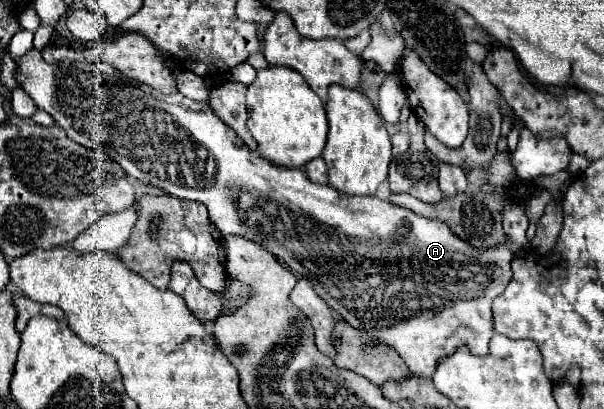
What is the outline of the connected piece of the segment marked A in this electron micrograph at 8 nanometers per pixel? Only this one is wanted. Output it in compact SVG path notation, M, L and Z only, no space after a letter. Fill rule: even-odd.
M33 48L19 60L17 82L33 98L37 108L49 112L77 144L103 150L135 180L163 188L175 198L203 202L209 210L209 220L223 236L239 234L257 240L287 264L291 272L307 278L315 292L339 312L349 326L391 346L405 360L413 376L431 378L437 370L437 362L453 354L461 344L469 346L477 356L487 356L493 336L491 302L509 284L511 260L519 250L529 248L525 238L529 218L523 200L505 200L503 204L503 212L507 212L503 214L503 230L511 244L481 252L459 240L445 222L427 220L407 208L373 196L345 196L331 186L313 184L309 176L305 176L305 170L275 166L259 156L259 152L249 150L207 104L193 102L179 92L161 94L145 84L127 80L109 64L75 60L47 64L39 56L39 50Z

